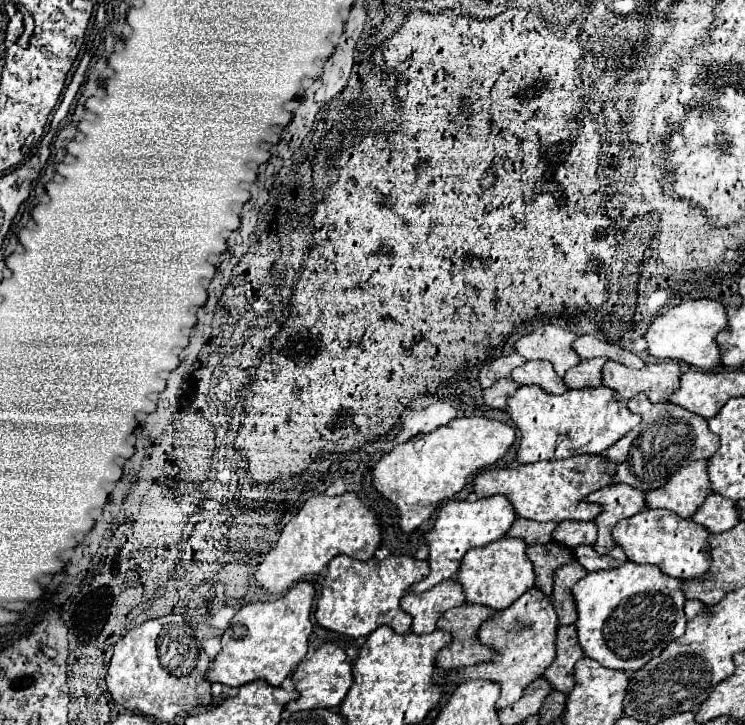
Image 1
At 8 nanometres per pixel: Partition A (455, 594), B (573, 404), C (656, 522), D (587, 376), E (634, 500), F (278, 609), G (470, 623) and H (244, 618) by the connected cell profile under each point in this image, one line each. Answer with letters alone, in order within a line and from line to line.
A
B
C
D
E
F H
G

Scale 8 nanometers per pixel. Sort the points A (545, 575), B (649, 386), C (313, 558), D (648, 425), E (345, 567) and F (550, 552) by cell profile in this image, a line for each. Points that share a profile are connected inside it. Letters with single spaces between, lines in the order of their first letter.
A F
B
C
D
E

